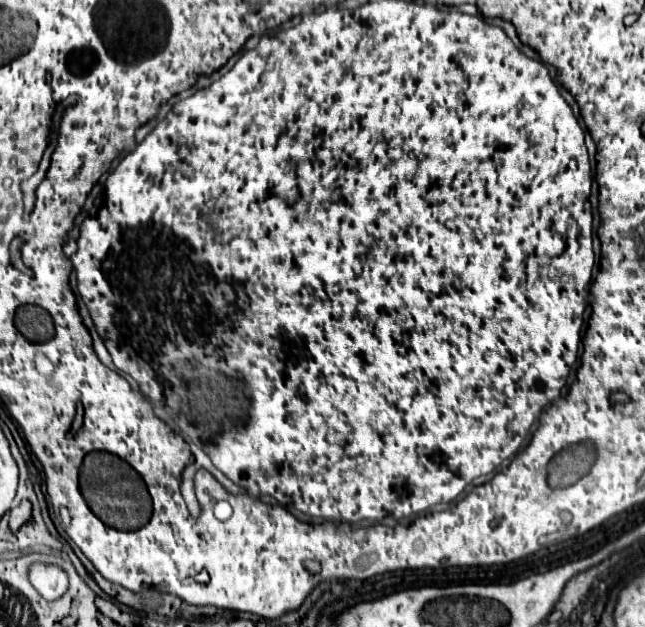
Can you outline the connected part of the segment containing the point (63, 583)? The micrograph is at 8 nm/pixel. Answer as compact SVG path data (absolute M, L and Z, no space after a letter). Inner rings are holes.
M31 563L29 581L47 601L63 597L63 593L67 593L69 589L69 577L65 569L51 563Z

